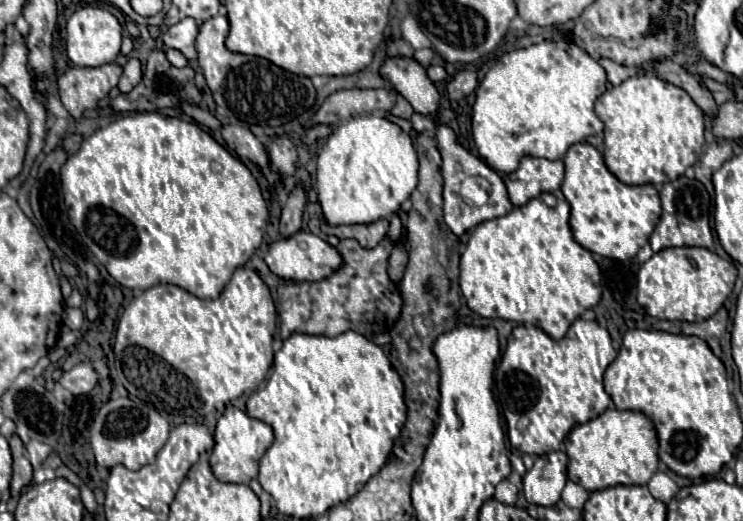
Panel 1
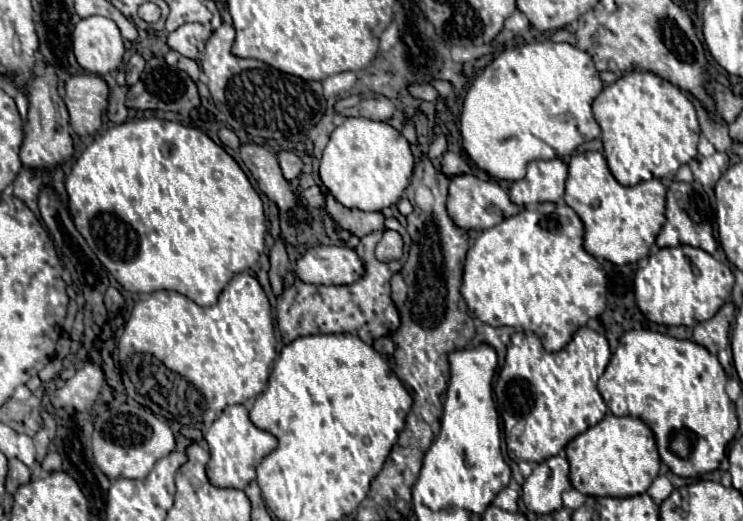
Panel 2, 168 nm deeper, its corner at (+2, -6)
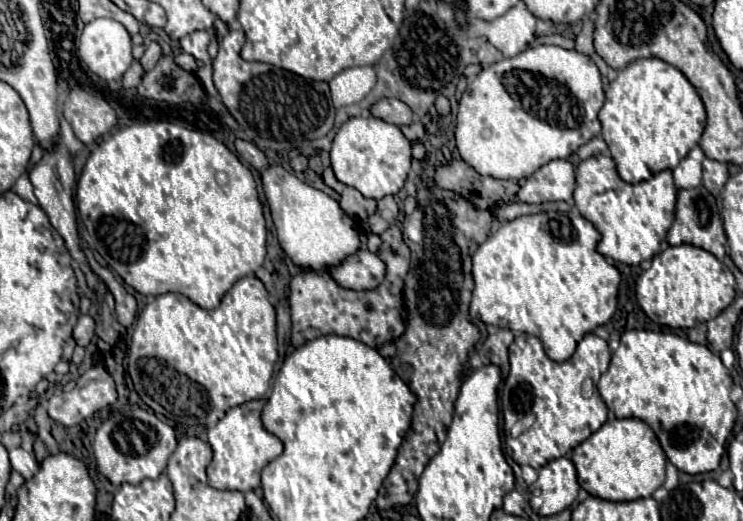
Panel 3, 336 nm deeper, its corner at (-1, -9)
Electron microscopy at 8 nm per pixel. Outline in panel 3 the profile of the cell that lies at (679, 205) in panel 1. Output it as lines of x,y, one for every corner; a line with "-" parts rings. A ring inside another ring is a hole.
690,188
690,190
680,190
678,192
678,200
676,200
676,218
674,224
670,226
668,234
666,234
666,242
670,246
678,246
678,244
692,244
698,248
708,250
710,254
714,254
718,260
724,260
726,250
726,234
720,222
720,214
718,214
718,206
714,196
704,188

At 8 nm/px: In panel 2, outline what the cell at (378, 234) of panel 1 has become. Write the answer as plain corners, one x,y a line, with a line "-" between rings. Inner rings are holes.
325,191
325,209
327,213
335,219
335,225
339,229
347,229
357,237
363,237
371,231
383,229
383,213
381,211
359,211
359,209
349,209
341,205
329,191

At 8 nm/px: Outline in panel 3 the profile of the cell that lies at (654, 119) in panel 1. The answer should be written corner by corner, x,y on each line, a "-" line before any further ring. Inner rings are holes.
658,58
636,60
628,64
624,70
620,70
618,78
610,82
610,86
606,88
606,100
598,112
598,118
602,122
602,136
608,144
612,160
616,162
618,174
628,184
648,180
650,176
662,170
674,170
680,164
680,160
686,158
686,154
694,146
698,146
698,140
706,124
706,112
694,86
686,80
686,76
680,70

